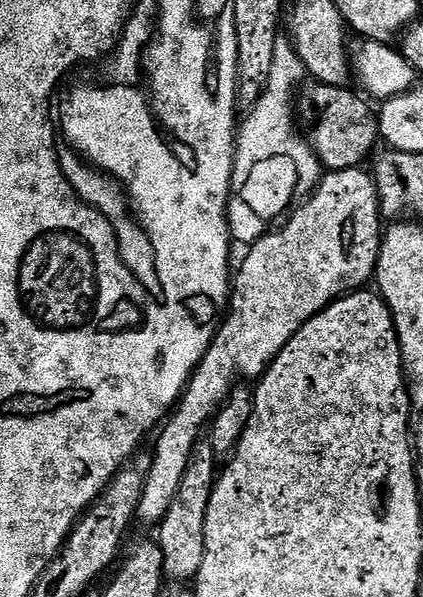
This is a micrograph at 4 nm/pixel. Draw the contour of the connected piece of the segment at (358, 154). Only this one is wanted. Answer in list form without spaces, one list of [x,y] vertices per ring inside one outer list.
[[[305,85],[298,94],[298,126],[308,145],[315,152],[321,167],[328,172],[363,167],[377,149],[376,142],[378,143],[380,138],[377,111],[371,110],[367,106],[369,103],[348,86],[308,85]]]

